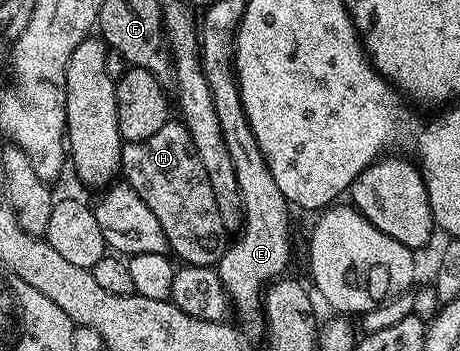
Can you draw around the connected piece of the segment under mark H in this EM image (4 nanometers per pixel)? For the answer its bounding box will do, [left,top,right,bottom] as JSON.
[119,120,230,267]

